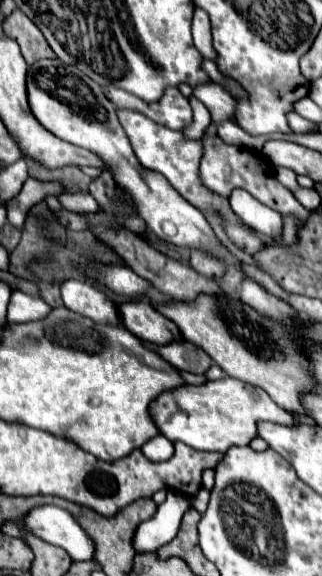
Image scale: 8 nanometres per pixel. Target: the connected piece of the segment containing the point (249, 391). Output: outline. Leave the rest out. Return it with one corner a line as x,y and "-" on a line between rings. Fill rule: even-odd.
224,377
220,381
210,381
202,387
178,387
174,391
162,393
152,403
152,417
170,441
182,441
192,449
200,451
228,451
232,445
250,445
254,437
258,437
258,423
270,421
276,425
298,425
294,415
278,407
266,391
256,387
248,387
238,379

